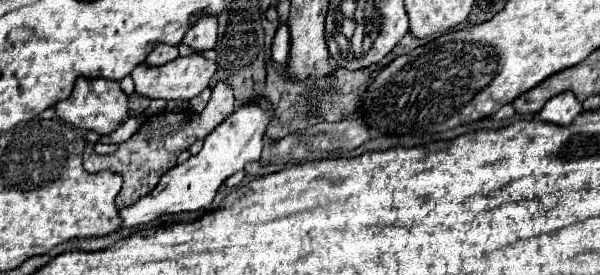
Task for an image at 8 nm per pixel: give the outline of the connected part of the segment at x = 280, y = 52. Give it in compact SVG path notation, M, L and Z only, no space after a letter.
M280 24L274 42L272 42L272 58L278 64L288 64L290 58L290 28L288 24Z

